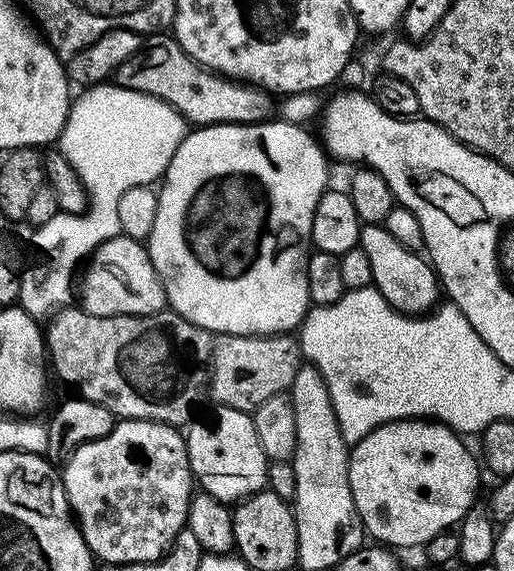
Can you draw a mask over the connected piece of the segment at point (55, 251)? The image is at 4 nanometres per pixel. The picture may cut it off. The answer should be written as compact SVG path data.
M98 85L82 90L80 94L78 99L76 96L72 100L65 128L61 130L59 149L75 169L81 184L85 186L85 192L89 194L89 209L79 215L58 213L55 217L51 217L51 221L47 221L32 232L33 247L37 250L37 256L26 271L24 268L21 275L19 306L21 310L34 317L52 316L74 302L75 276L79 268L103 241L121 234L117 212L119 197L123 197L123 193L127 193L127 189L135 185L156 184L169 168L175 149L187 134L185 118L161 99L116 85Z

